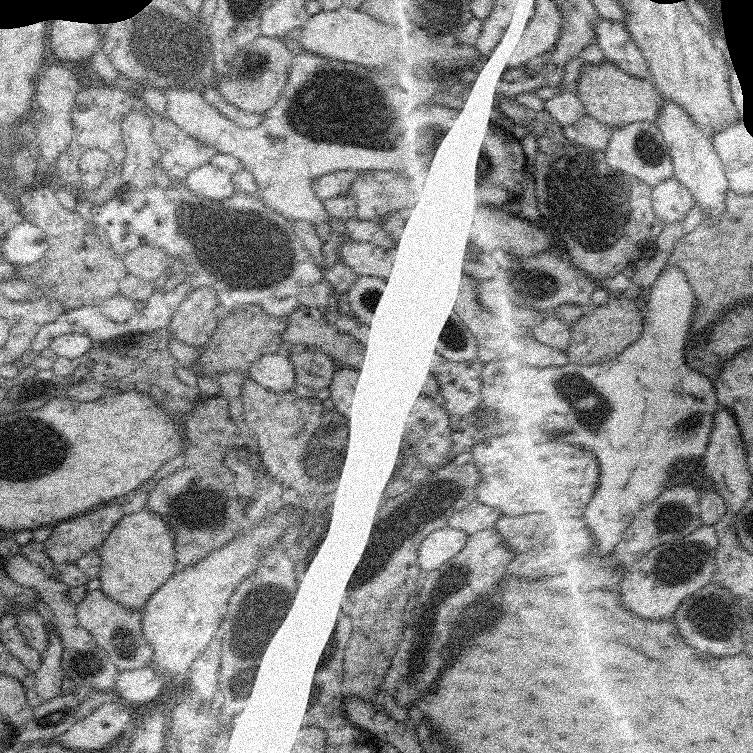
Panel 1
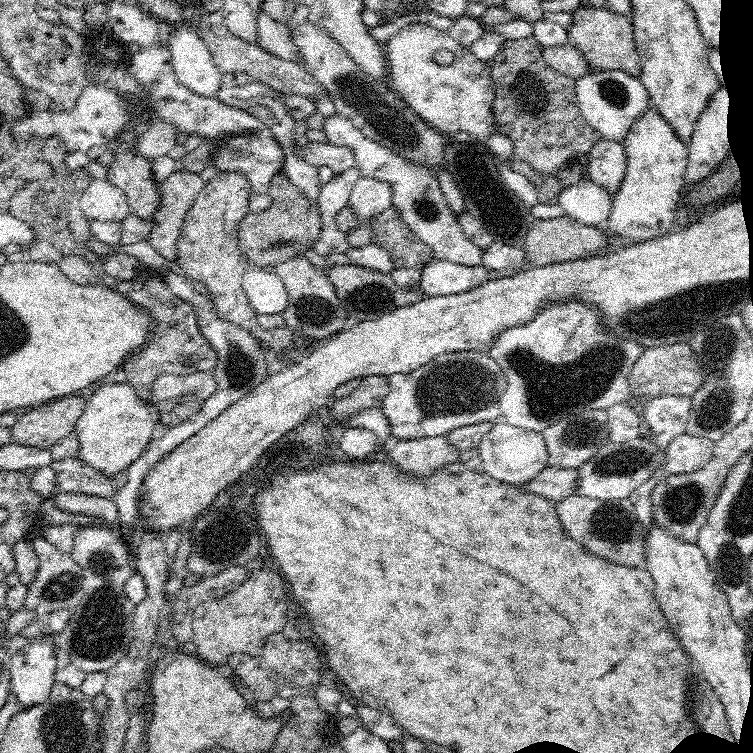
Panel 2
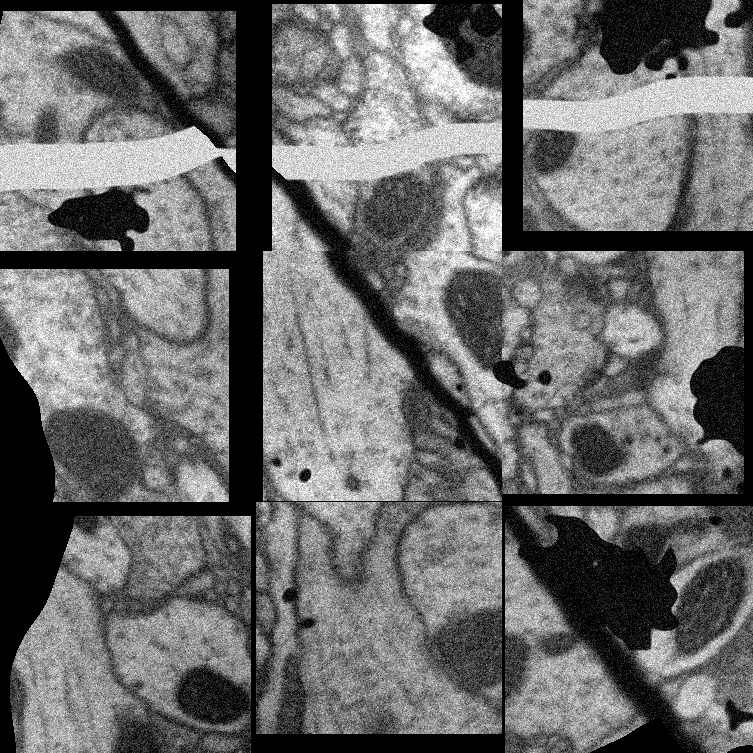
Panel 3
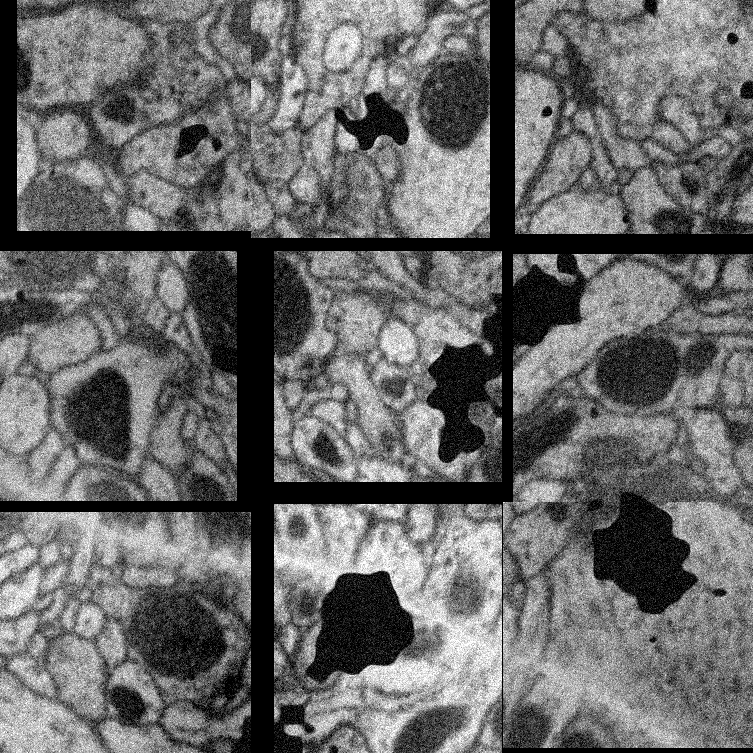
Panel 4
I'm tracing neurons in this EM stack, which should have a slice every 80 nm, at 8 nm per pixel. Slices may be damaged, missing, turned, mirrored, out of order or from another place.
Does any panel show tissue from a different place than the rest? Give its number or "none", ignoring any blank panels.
3

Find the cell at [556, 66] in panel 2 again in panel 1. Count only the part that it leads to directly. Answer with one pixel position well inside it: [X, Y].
[588, 133]

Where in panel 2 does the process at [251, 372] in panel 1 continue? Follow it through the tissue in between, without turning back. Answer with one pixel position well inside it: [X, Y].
[266, 295]

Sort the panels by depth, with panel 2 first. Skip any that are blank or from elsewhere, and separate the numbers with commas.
2, 4, 1

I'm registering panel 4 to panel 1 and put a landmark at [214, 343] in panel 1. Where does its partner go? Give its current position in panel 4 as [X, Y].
[371, 277]

